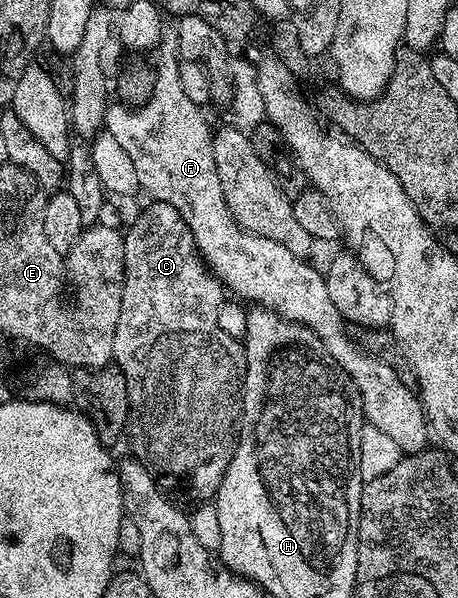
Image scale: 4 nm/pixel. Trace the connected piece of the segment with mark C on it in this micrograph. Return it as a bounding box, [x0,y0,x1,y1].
[112,200,245,500]

